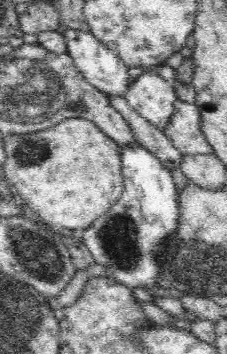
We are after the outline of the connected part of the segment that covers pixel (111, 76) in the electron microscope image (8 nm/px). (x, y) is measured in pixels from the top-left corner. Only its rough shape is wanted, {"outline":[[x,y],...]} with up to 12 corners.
{"outline":[[91,32],[59,34],[75,68],[105,96],[125,96],[129,66]]}

